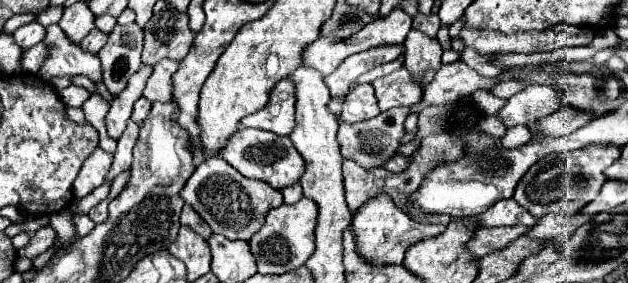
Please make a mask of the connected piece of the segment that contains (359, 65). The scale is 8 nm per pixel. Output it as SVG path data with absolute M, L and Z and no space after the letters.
M387 45L387 47L375 47L375 49L361 51L361 53L347 57L331 75L325 77L325 85L329 87L331 97L339 97L339 99L345 97L349 93L351 83L359 75L371 71L373 67L377 67L381 63L397 59L401 53L403 53L401 45Z

